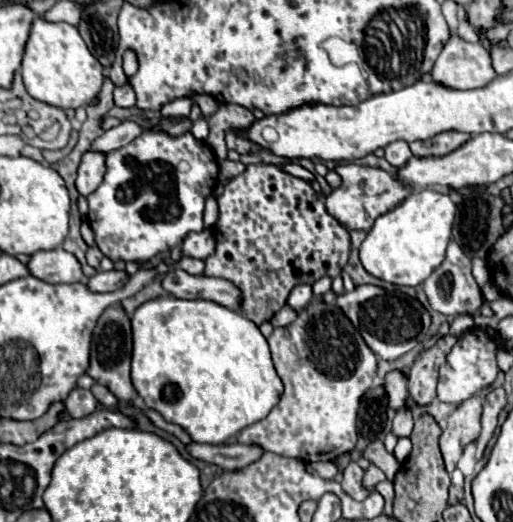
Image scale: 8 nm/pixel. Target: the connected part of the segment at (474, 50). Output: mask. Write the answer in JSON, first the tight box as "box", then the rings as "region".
{"box":[432,36,494,90],"region":[[[452,36],[446,42],[432,70],[434,82],[456,90],[482,88],[490,84],[494,76],[490,50],[482,44],[468,44],[458,36]]]}

